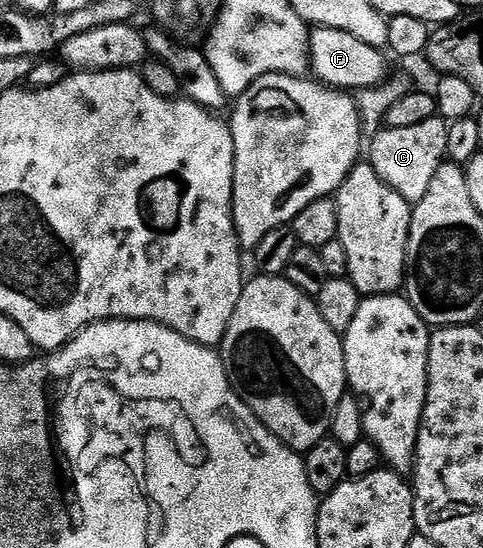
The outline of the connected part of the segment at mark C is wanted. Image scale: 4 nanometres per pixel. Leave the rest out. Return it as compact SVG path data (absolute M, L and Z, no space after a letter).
M437 115L411 127L382 128L368 142L368 164L373 166L375 175L379 175L387 187L403 195L405 201L415 203L427 195L427 187L431 187L435 171L439 171L439 167L447 160L448 130L448 124Z

